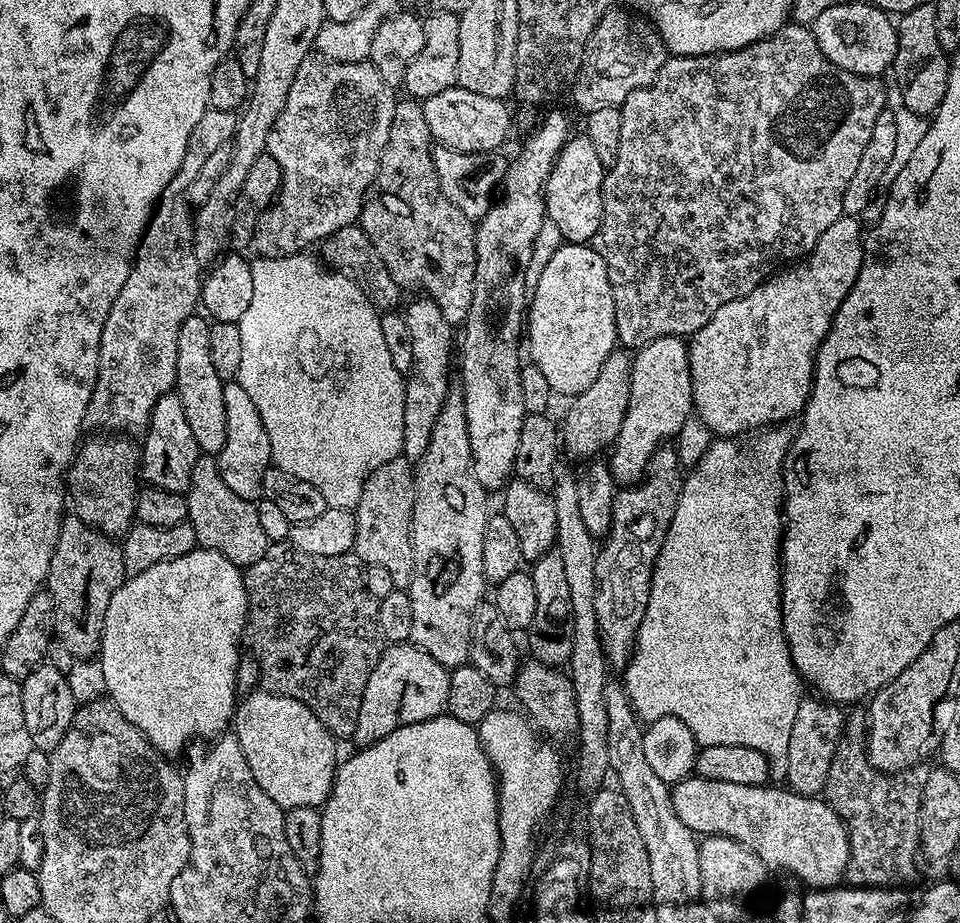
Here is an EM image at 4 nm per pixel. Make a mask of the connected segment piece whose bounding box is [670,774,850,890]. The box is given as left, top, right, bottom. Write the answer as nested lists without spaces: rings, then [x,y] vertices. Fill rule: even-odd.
[[[691,775],[677,784],[671,785],[674,814],[682,818],[683,824],[706,836],[725,836],[742,846],[746,846],[769,869],[785,868],[792,876],[797,876],[809,889],[835,888],[845,879],[850,858],[848,827],[838,818],[827,800],[813,796],[803,796],[793,792],[788,786],[738,786],[738,782],[714,782],[710,778]]]

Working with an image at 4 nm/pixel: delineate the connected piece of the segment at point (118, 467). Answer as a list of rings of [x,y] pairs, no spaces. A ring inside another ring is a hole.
[[[124,434],[93,436],[96,436],[93,440],[85,439],[79,445],[72,463],[68,466],[66,496],[70,501],[70,512],[103,536],[120,538],[136,520],[138,448]]]

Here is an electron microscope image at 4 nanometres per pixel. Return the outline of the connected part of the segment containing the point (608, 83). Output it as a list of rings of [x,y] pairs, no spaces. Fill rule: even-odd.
[[[613,6],[594,26],[594,34],[584,47],[582,66],[570,89],[570,97],[584,114],[602,110],[605,106],[619,108],[636,88],[645,88],[662,70],[670,53],[662,38],[647,19],[632,20],[633,13],[627,7]]]

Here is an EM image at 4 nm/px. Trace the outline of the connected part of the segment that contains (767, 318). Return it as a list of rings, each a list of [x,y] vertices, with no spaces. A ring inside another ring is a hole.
[[[841,216],[838,222],[834,222],[834,226],[830,226],[830,230],[826,230],[826,234],[822,234],[822,238],[818,238],[816,249],[808,253],[803,262],[793,263],[791,266],[777,271],[754,290],[750,290],[750,294],[746,294],[734,302],[726,302],[726,306],[718,309],[714,318],[710,318],[710,322],[706,322],[706,326],[702,326],[702,330],[698,330],[687,341],[690,378],[692,379],[692,406],[695,415],[699,416],[702,422],[706,422],[706,426],[717,437],[740,438],[753,430],[791,421],[803,413],[804,406],[808,403],[808,395],[812,392],[812,369],[816,367],[816,355],[820,349],[820,343],[824,341],[830,330],[832,318],[838,314],[838,306],[842,306],[846,294],[850,294],[850,290],[858,278],[858,270],[864,261],[864,236],[862,228],[860,232],[860,226],[862,227],[862,224],[857,217]]]

